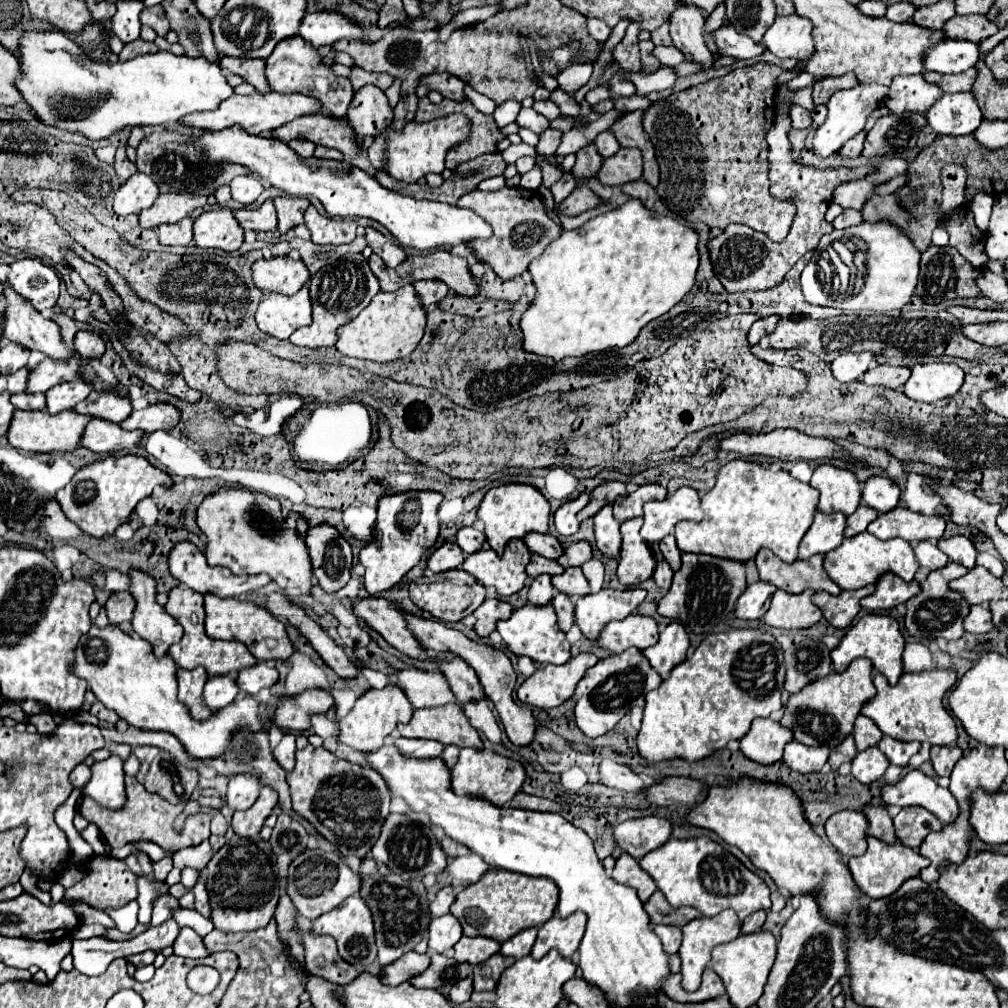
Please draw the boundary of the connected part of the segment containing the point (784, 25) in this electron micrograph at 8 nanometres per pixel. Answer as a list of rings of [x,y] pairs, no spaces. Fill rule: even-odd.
[[[798,15],[776,17],[776,23],[772,23],[770,31],[764,37],[764,45],[780,59],[794,57],[798,61],[794,71],[800,71],[800,63],[810,59],[814,53],[810,31],[812,23],[808,19],[802,19]]]

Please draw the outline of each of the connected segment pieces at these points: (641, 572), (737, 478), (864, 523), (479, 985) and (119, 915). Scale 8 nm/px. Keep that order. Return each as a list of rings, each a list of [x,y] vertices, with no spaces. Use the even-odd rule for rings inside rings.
[[[642,517],[624,521],[620,525],[622,551],[618,557],[618,581],[624,587],[634,587],[650,579],[656,567],[656,559],[652,557],[650,547],[640,537],[640,527]]]
[[[736,459],[720,469],[716,487],[702,497],[704,519],[700,523],[680,521],[674,535],[682,553],[746,563],[760,549],[770,549],[782,561],[794,563],[798,559],[798,545],[812,525],[816,505],[818,493],[808,483],[794,479],[786,471],[772,473],[758,463]]]
[[[860,505],[850,517],[848,517],[848,525],[846,525],[846,537],[854,537],[858,533],[864,533],[866,527],[878,517],[878,513],[872,507]]]
[[[496,953],[488,961],[476,965],[476,969],[474,969],[474,991],[494,991],[500,975],[514,961],[516,959],[512,959],[512,957],[502,957],[500,953]]]
[[[132,901],[132,903],[124,905],[122,909],[106,911],[106,914],[116,921],[118,929],[122,933],[130,933],[136,927],[136,923],[138,923],[138,919],[136,919],[136,915],[138,915],[138,903]]]

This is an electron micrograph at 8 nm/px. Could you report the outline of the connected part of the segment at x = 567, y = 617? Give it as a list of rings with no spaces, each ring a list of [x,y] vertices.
[[[556,593],[554,599],[552,599],[552,607],[558,615],[560,629],[566,633],[574,625],[574,605],[572,605],[570,597],[564,595],[564,593]]]

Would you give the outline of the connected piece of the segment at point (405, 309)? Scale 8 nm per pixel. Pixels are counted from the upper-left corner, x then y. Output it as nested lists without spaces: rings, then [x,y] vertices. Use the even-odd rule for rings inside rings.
[[[404,285],[392,293],[378,293],[372,299],[372,303],[366,309],[362,309],[358,317],[354,317],[352,321],[348,321],[338,329],[338,341],[334,347],[346,357],[368,359],[378,363],[408,357],[424,335],[426,311],[420,307],[422,305],[412,285]]]

